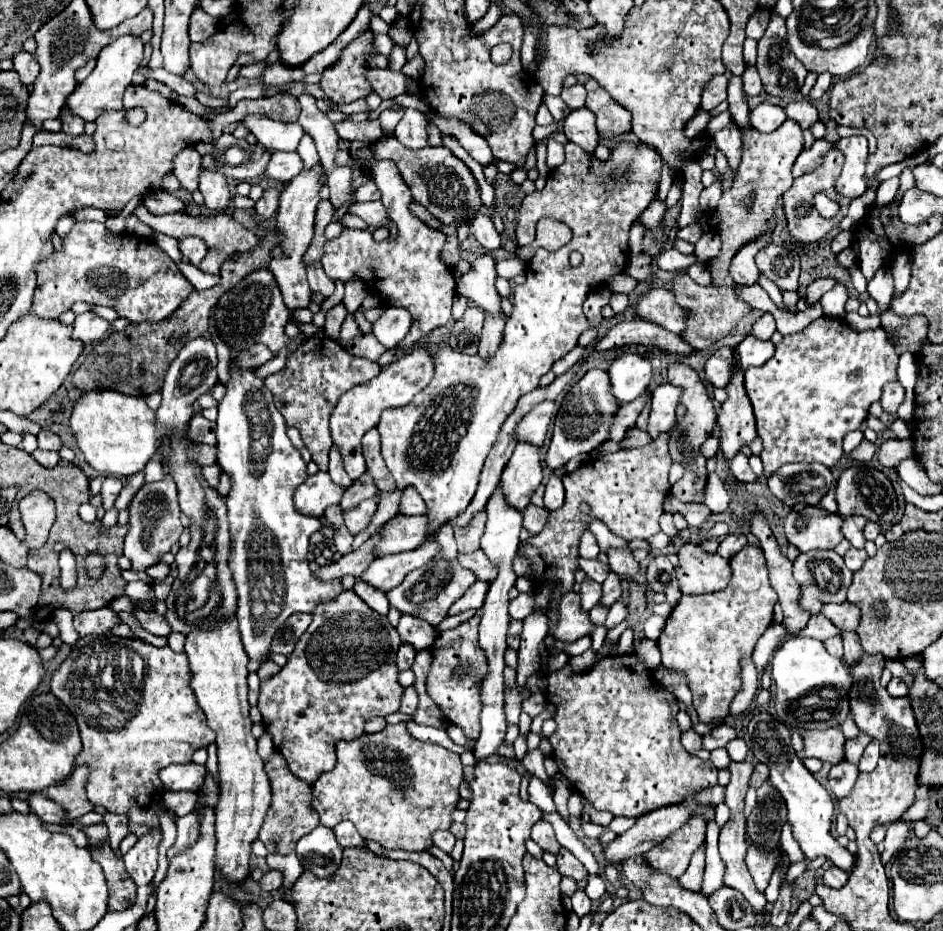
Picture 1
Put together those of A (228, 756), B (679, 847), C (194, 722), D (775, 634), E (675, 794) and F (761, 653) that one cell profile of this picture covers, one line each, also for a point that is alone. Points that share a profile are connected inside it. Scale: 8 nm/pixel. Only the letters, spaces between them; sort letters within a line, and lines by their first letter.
A
B
C
D F
E

